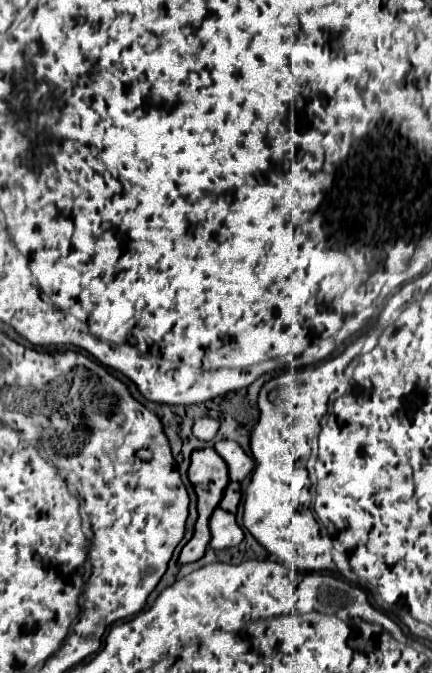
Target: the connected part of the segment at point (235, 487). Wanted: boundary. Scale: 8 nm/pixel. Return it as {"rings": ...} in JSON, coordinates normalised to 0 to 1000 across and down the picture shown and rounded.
{"rings":[[[532,716],[528,725],[523,725],[523,731],[519,731],[519,740],[514,740],[514,746],[509,746],[509,755],[546,764],[551,749],[556,749],[556,740],[560,740],[556,719],[551,719],[551,716]]]}

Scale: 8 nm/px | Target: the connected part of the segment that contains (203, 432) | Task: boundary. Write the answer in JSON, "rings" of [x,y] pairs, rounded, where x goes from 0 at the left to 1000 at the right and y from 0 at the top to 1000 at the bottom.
{"rings":[[[463,621],[463,624],[449,627],[444,642],[449,642],[449,648],[463,651],[463,654],[491,654],[491,651],[500,648],[505,636],[509,636],[505,624],[495,624],[495,621]]]}

